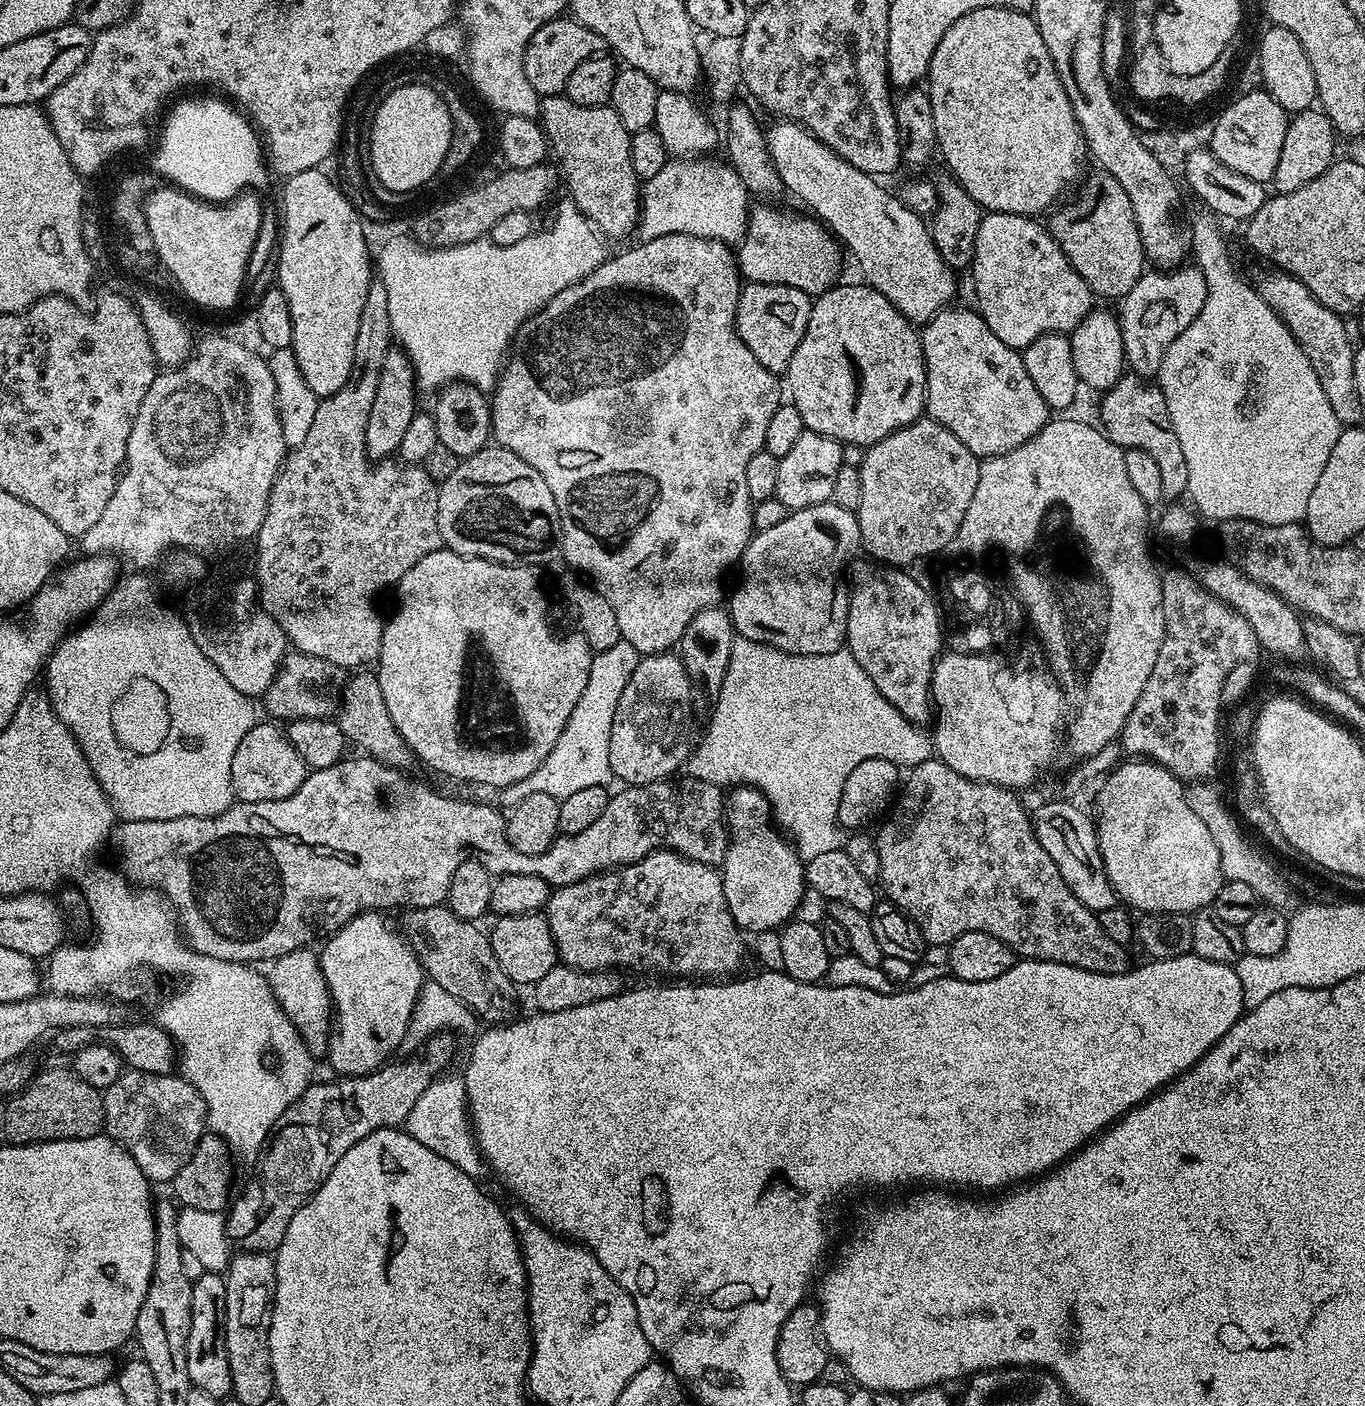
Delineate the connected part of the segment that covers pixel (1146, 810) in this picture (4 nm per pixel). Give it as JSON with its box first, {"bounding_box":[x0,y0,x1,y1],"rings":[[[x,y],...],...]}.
{"bounding_box":[1094,758,1225,914],"rings":[[[1147,758],[1125,759],[1104,776],[1094,808],[1096,812],[1100,811],[1100,817],[1097,815],[1094,823],[1106,878],[1110,878],[1117,897],[1129,909],[1140,914],[1191,914],[1200,908],[1209,907],[1215,901],[1218,890],[1225,882],[1218,847],[1205,823],[1191,810],[1185,781],[1179,780],[1169,768]]]}

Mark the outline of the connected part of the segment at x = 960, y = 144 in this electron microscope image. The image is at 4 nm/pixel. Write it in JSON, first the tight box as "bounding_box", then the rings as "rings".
{"bounding_box":[926,8,1086,217],"rings":[[[979,8],[962,14],[962,18],[958,18],[958,22],[954,22],[954,26],[950,26],[950,30],[946,30],[946,34],[942,34],[942,42],[938,42],[938,50],[934,50],[934,58],[930,58],[926,91],[930,98],[930,106],[934,106],[936,146],[939,155],[941,157],[944,155],[944,160],[948,163],[949,170],[952,171],[949,172],[951,179],[960,184],[962,190],[966,190],[966,194],[970,194],[970,198],[974,198],[974,202],[978,202],[981,208],[988,212],[1039,217],[1041,215],[1039,212],[1047,213],[1061,199],[1059,196],[1076,179],[1078,179],[1077,181],[1081,179],[1082,173],[1085,171],[1084,160],[1086,161],[1084,136],[1080,133],[1074,110],[1070,106],[1070,98],[1066,98],[1062,78],[1058,78],[1058,70],[1050,58],[1050,50],[1046,50],[1046,42],[1042,42],[1042,34],[1038,30],[1035,19],[1029,13],[1009,8]]]}

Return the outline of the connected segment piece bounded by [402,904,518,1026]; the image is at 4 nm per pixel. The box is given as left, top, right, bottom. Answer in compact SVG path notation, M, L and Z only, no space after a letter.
M444 904L429 908L408 908L405 913L402 935L419 958L420 965L424 968L424 975L431 983L442 986L446 994L454 994L454 998L461 1000L485 1025L503 1026L517 1019L517 985L513 984L510 978L506 978L502 966L498 966L498 958L494 958L489 933L485 929L483 932L479 928L481 926L479 923L458 918Z

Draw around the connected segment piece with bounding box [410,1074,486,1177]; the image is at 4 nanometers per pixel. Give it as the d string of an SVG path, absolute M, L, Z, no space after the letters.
M441 1075L430 1086L426 1086L426 1090L422 1090L422 1098L414 1106L410 1117L410 1131L418 1142L434 1150L434 1154L446 1158L446 1162L454 1162L458 1170L475 1177L481 1175L480 1171L485 1171L486 1161L476 1146L472 1121L468 1115L468 1095L459 1075Z

